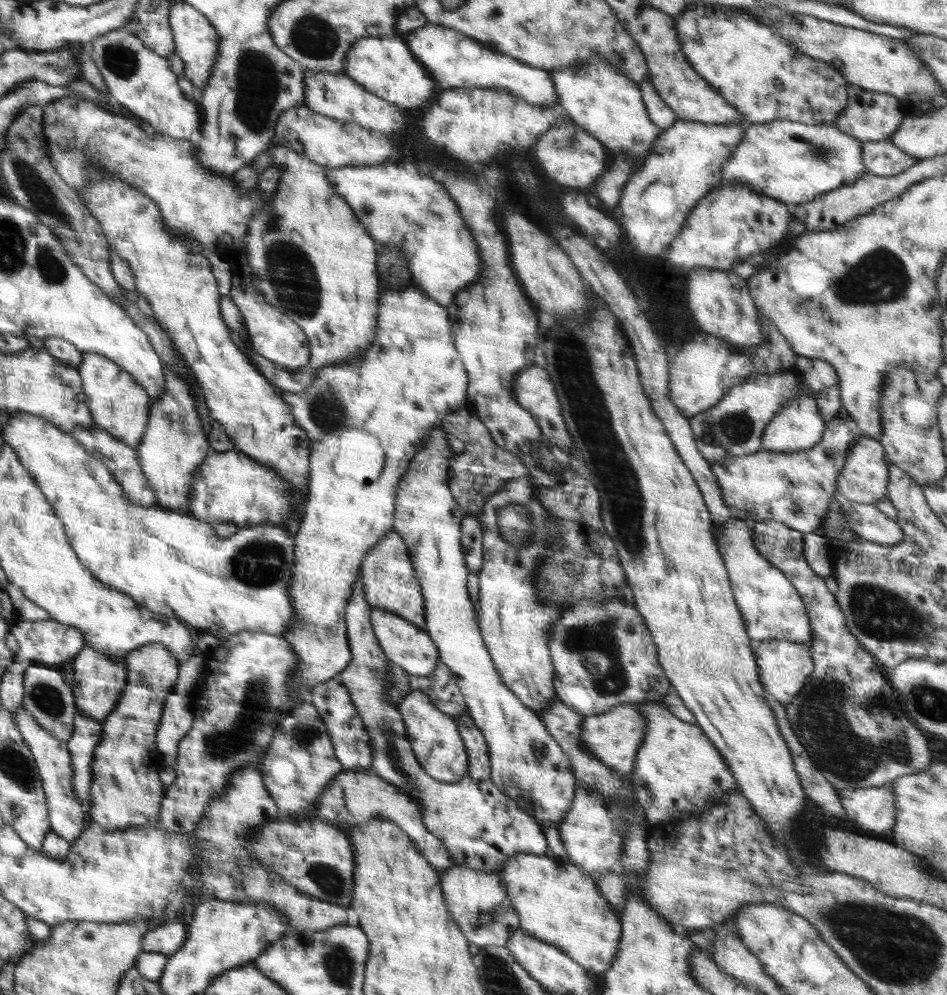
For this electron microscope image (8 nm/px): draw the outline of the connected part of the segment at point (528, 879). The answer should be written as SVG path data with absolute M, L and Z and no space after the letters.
M518 854L514 858L508 858L508 862L496 871L496 875L504 881L507 897L518 913L519 928L534 938L562 949L593 977L601 977L606 970L610 970L622 936L621 916L614 913L614 907L610 907L610 903L600 894L596 886L598 878L588 875L571 863L564 865L546 855L534 854Z

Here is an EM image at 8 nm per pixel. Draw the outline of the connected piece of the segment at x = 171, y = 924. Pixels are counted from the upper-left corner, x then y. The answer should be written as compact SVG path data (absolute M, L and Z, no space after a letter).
M168 921L158 925L144 936L143 952L174 954L188 936L189 925L180 921Z

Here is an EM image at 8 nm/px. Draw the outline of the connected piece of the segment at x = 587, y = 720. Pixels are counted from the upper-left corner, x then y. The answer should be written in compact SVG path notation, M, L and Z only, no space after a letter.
M626 703L614 706L598 715L585 716L581 724L581 742L598 760L613 769L618 774L631 774L633 760L638 747L645 737L647 720L643 714L642 703Z

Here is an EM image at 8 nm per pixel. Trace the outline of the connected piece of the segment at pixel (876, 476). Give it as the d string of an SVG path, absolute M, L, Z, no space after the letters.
M860 435L855 443L849 448L845 458L845 465L838 475L836 486L838 497L858 502L861 504L872 504L882 500L888 500L887 482L889 479L887 455L880 441L875 438Z

